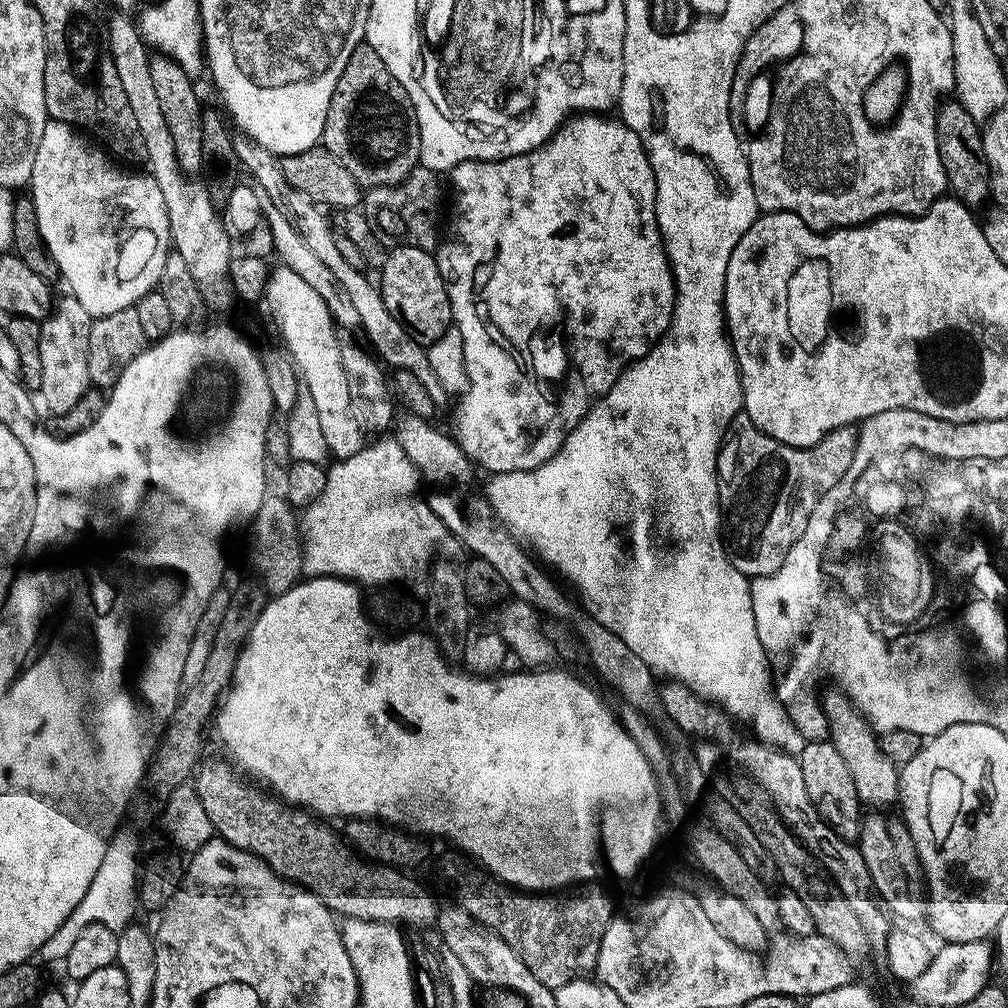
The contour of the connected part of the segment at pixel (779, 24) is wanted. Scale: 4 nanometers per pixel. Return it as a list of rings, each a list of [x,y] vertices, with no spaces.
[[[792,2],[788,3],[782,10],[778,10],[746,42],[746,46],[740,55],[740,61],[734,74],[734,82],[730,86],[730,126],[734,126],[734,134],[744,142],[753,135],[754,128],[748,125],[748,91],[752,88],[752,83],[767,70],[770,64],[777,65],[779,62],[791,60],[803,46],[803,26],[800,15]]]

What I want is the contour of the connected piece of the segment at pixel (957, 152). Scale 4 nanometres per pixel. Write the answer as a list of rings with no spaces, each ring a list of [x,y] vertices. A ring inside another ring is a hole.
[[[959,102],[941,103],[936,114],[936,137],[944,173],[951,195],[961,204],[975,206],[990,196],[988,163],[984,157],[984,138],[977,117],[972,116]]]

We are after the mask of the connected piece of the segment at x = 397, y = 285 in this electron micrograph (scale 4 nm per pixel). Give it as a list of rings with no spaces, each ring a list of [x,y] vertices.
[[[409,244],[399,247],[385,258],[378,287],[386,302],[386,310],[390,310],[390,314],[404,324],[417,342],[427,346],[442,338],[442,334],[453,327],[452,303],[448,301],[448,290],[440,277],[435,255]]]

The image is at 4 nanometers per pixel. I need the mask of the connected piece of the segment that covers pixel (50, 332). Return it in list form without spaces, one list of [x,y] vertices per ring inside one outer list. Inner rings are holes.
[[[67,298],[55,305],[54,311],[40,326],[38,354],[42,358],[42,378],[38,389],[44,395],[44,404],[56,418],[71,413],[75,404],[89,395],[92,378],[88,365],[88,339],[93,317],[76,299]]]

